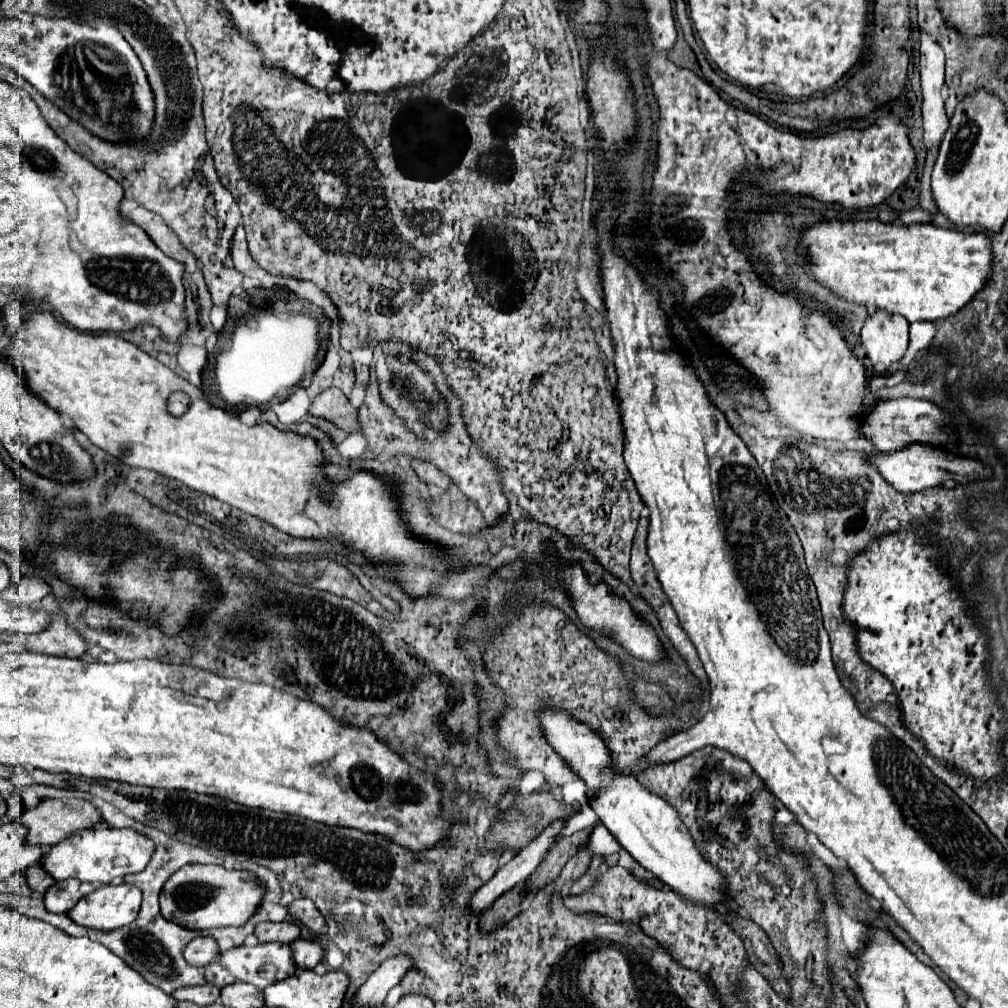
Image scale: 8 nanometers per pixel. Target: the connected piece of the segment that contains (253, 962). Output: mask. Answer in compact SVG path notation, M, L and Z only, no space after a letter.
M259 943L255 947L239 945L221 951L219 963L237 981L251 983L257 989L265 989L273 981L285 979L297 971L291 949L283 943Z

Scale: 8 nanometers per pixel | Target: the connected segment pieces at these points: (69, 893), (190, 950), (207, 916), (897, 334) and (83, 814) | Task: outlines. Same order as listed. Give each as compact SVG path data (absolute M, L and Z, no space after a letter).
M69 879L69 881L57 881L53 887L49 887L45 893L47 911L67 913L69 909L73 909L73 905L77 905L77 901L81 899L79 885L81 883L77 879Z
M195 937L183 949L183 957L191 965L207 965L217 957L217 953L219 953L219 947L213 937Z
M185 865L163 885L161 915L183 927L205 931L213 927L239 927L261 903L265 887L249 871L229 871L221 865Z
M875 311L861 329L861 343L875 367L889 371L899 363L909 345L909 321L901 315Z
M43 799L19 817L19 823L27 827L29 845L55 845L67 835L93 827L99 821L101 815L93 803L87 801L85 807L75 807L73 799Z

